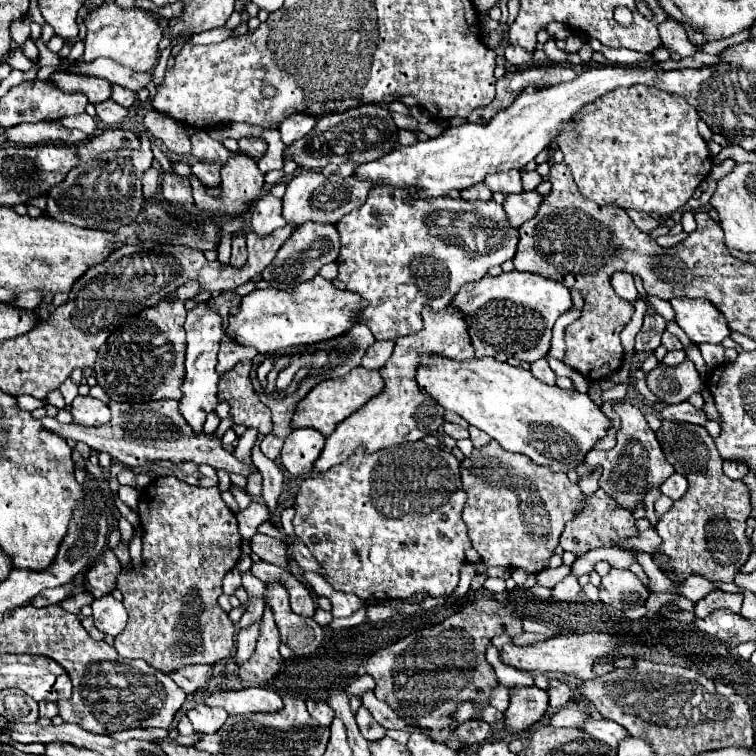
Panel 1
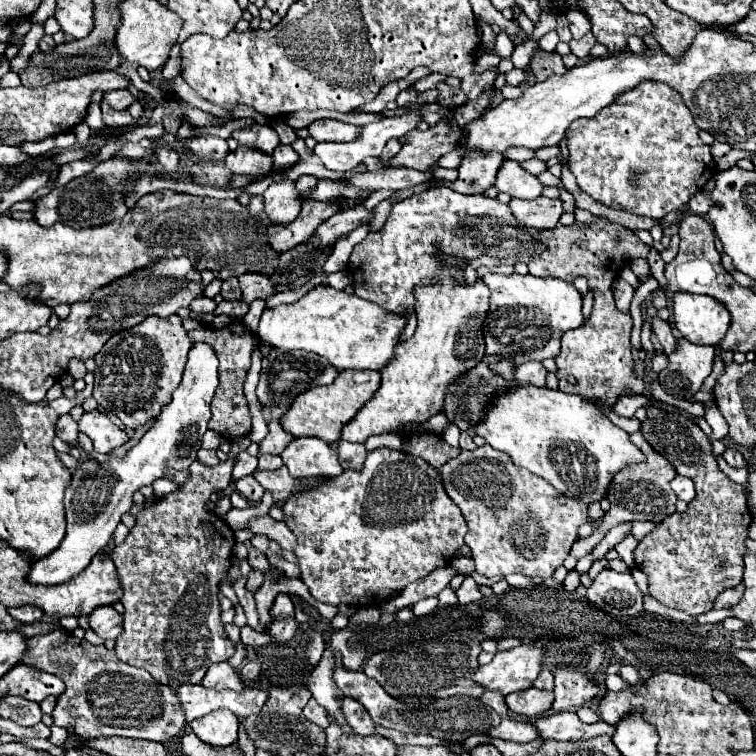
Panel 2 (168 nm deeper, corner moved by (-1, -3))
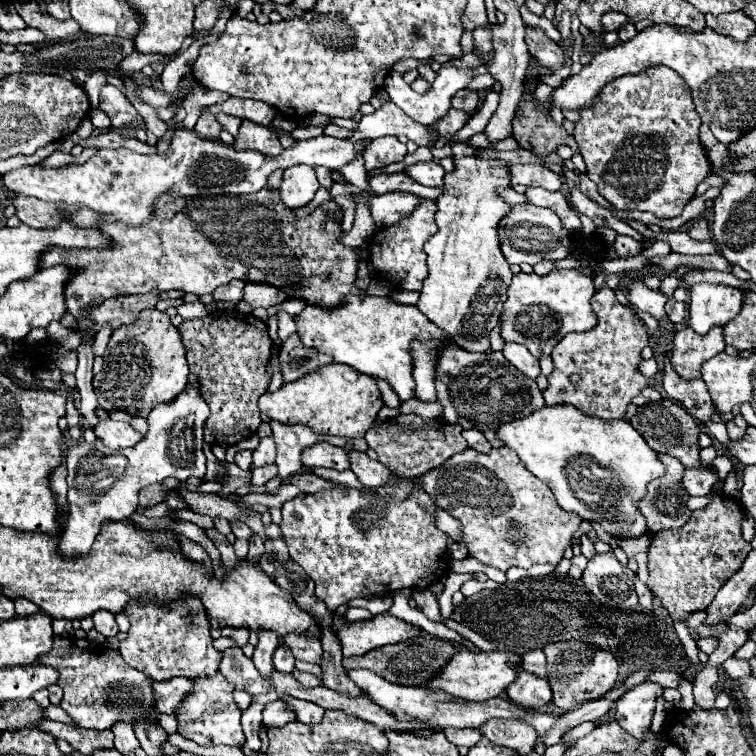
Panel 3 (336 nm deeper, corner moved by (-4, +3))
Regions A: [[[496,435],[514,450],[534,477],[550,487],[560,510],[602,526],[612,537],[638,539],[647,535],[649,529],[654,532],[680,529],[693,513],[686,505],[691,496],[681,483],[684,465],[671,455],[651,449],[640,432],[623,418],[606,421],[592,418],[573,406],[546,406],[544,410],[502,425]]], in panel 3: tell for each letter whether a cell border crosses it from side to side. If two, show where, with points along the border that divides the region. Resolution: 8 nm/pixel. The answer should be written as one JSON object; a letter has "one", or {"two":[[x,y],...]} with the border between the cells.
{"A":{"two":[[659,454],[665,472],[646,486],[646,493],[638,503],[648,529]]}}

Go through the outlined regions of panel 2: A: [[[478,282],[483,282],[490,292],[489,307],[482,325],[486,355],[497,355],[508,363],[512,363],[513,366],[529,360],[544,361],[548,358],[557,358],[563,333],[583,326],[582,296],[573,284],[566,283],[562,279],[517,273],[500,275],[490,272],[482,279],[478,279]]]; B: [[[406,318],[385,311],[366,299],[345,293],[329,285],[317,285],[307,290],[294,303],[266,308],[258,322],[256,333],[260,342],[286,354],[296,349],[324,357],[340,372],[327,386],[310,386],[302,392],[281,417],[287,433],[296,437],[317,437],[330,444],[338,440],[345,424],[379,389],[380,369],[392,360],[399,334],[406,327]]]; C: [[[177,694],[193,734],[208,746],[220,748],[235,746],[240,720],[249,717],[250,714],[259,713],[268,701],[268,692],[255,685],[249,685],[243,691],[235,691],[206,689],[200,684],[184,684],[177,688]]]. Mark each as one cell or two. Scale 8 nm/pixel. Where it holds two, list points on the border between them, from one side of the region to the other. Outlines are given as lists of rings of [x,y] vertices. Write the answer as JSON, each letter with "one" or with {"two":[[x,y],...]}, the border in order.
{"A":"one","B":{"two":[[379,371],[349,368],[343,369],[340,372]]},"C":{"two":[[239,720],[226,708],[219,708],[187,722]]}}

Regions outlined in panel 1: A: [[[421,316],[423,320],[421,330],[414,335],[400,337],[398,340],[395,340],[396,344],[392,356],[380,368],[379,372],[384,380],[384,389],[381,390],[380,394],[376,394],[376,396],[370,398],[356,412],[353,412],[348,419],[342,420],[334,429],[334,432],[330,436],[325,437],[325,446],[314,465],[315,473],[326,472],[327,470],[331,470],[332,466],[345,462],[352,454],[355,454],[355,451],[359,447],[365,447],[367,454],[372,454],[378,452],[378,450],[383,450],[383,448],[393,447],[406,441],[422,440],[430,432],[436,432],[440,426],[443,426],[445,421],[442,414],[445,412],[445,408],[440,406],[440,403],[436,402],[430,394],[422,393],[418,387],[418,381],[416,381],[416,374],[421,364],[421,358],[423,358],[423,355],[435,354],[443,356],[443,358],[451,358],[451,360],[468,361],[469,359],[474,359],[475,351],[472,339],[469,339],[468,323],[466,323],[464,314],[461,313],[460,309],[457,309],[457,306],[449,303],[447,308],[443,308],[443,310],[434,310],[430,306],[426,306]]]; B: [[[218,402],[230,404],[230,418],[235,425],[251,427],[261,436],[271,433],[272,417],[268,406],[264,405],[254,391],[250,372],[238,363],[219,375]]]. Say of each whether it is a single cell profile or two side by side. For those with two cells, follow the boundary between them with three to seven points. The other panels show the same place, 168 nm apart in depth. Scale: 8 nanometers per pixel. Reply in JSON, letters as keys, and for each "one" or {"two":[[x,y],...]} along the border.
{"A":"one","B":"one"}

